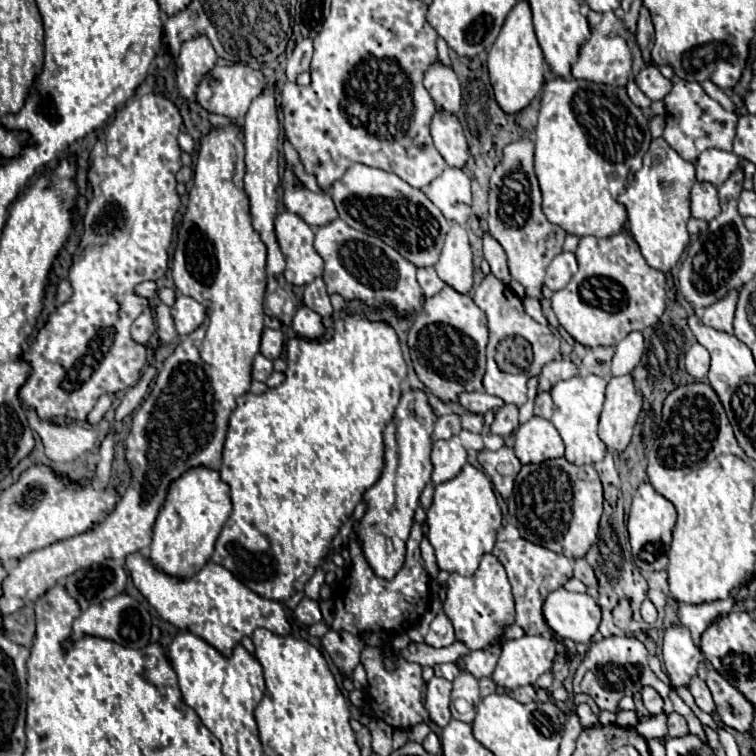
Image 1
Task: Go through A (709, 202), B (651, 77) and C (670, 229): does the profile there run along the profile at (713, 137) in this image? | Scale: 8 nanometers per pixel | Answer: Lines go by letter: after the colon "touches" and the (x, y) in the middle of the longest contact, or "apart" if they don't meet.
A: apart
B: touches (669, 92)
C: touches (677, 151)

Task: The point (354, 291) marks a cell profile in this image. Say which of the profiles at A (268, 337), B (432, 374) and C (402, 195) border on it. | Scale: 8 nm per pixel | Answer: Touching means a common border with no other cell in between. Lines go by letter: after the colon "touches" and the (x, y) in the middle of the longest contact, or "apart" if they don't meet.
A: apart
B: touches (420, 307)
C: touches (378, 237)

